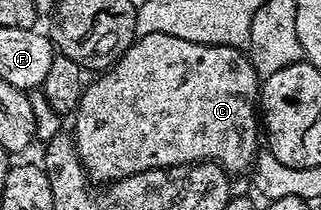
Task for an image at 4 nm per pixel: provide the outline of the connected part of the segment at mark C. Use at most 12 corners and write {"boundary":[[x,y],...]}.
{"boundary":[[137,38],[86,85],[85,173],[259,153],[248,53]]}

